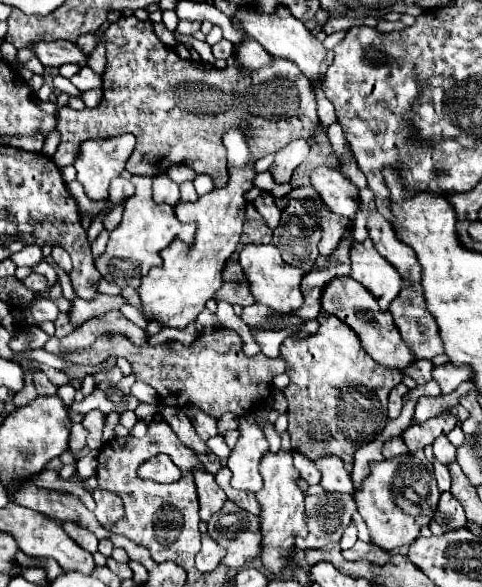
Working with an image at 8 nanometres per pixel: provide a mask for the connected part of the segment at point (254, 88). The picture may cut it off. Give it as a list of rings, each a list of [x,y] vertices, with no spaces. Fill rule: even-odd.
[[[136,17],[112,23],[104,37],[108,63],[102,73],[102,101],[94,109],[60,109],[62,143],[54,153],[58,167],[74,163],[82,141],[132,133],[138,139],[126,163],[132,175],[154,177],[172,165],[188,165],[196,173],[210,175],[216,187],[224,187],[228,161],[222,137],[228,129],[236,127],[246,135],[252,161],[280,151],[298,137],[310,139],[314,133],[316,97],[310,81],[292,61],[272,57],[268,65],[242,75],[242,63],[235,57],[228,69],[218,71],[204,61],[180,59],[154,35],[150,21]]]

